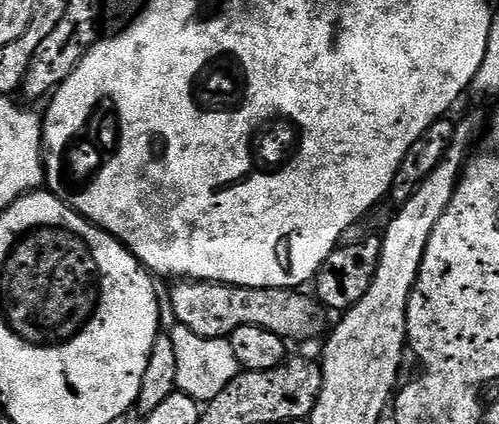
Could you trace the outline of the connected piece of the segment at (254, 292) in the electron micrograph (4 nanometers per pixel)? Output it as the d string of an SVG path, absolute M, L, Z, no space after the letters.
M185 279L183 282L176 282L172 288L172 312L176 315L174 318L176 324L186 326L186 330L194 330L194 334L202 334L202 338L227 338L232 335L234 330L238 330L238 326L262 326L266 330L270 330L274 334L292 340L312 340L315 336L323 337L326 332L324 328L325 309L322 307L319 300L311 295L303 296L303 291L289 290L287 288L247 288L246 286L234 286L233 284L212 284L209 280L190 280Z

